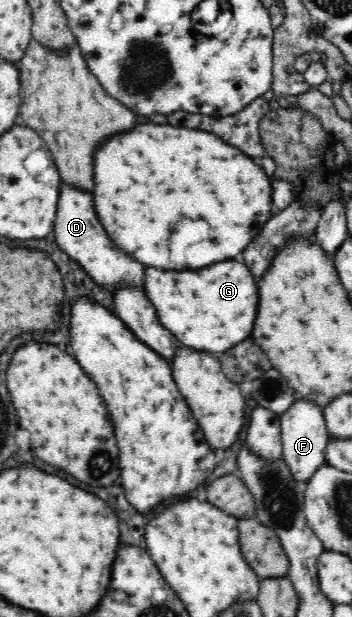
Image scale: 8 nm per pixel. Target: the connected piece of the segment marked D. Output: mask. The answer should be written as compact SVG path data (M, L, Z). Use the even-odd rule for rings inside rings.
M69 187L61 189L61 199L57 203L57 217L54 225L54 239L59 249L68 255L81 269L85 271L89 279L93 280L99 287L112 289L113 292L127 289L127 287L145 287L145 265L137 263L135 259L127 257L105 233L101 227L93 197L89 193L79 193Z

